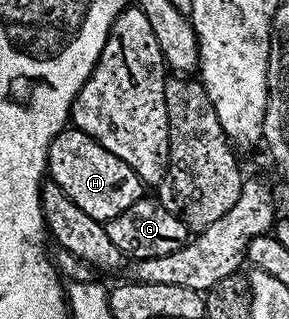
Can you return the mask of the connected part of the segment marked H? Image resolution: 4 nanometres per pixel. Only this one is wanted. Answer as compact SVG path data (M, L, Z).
M74 126L64 128L53 138L47 155L47 170L54 184L61 186L61 190L65 190L89 218L100 222L117 218L121 210L129 210L133 202L145 196L143 181L128 164Z

